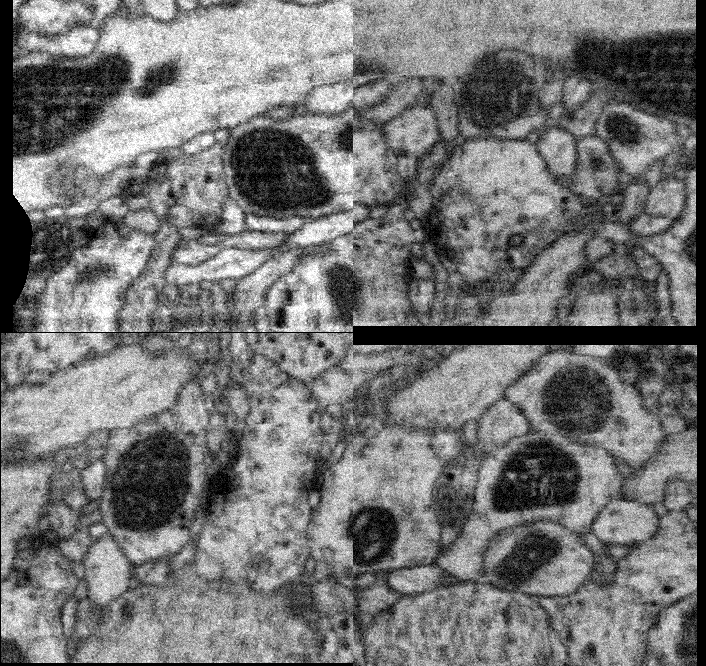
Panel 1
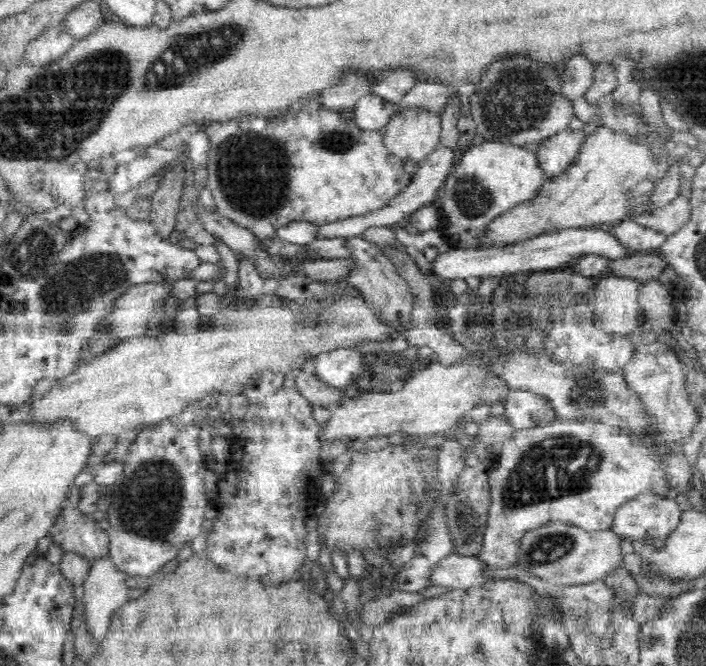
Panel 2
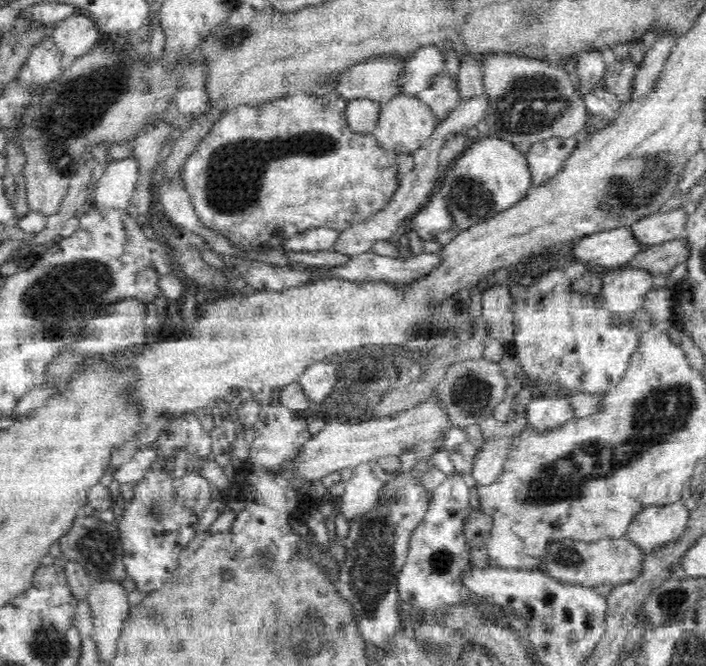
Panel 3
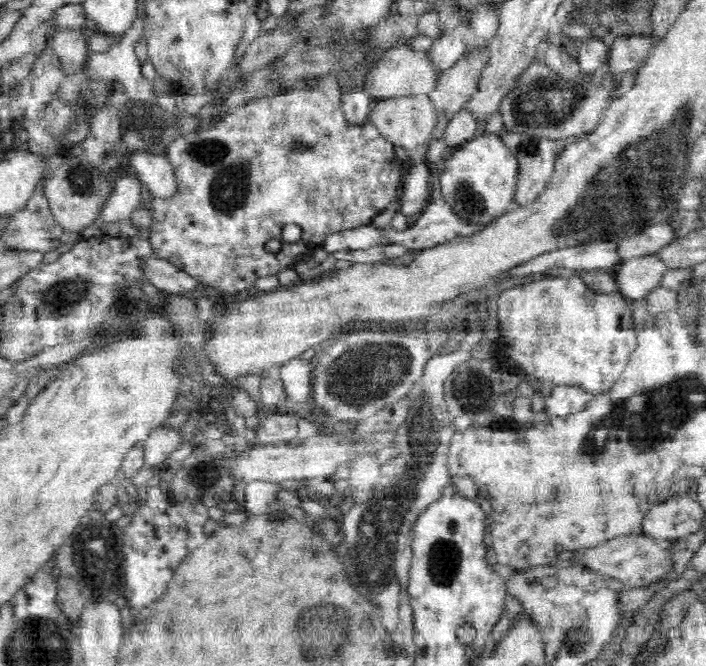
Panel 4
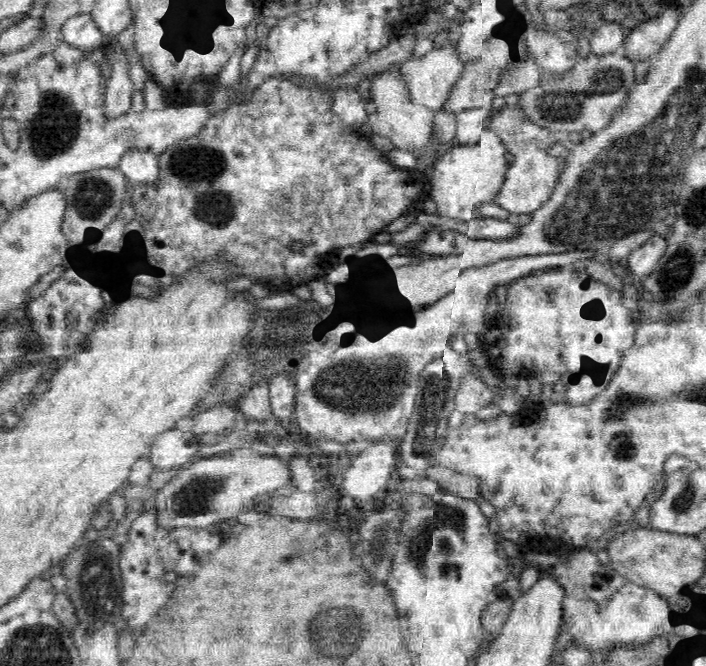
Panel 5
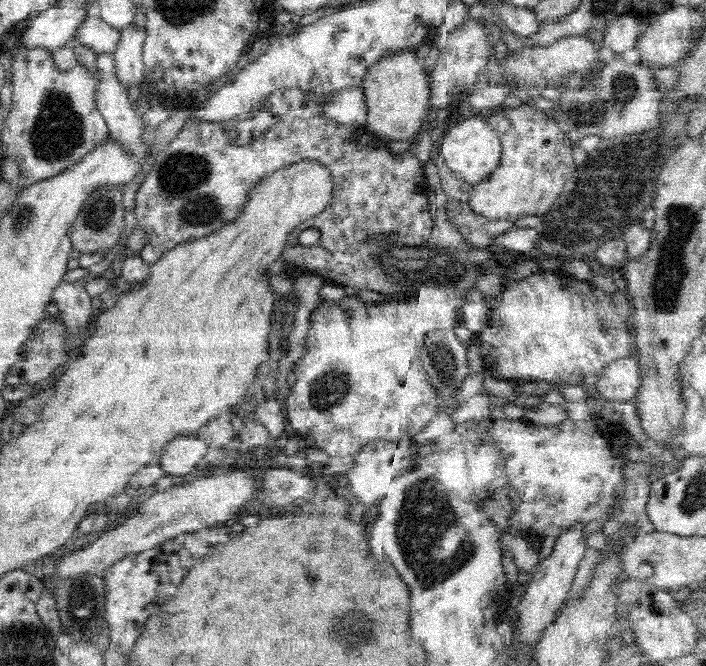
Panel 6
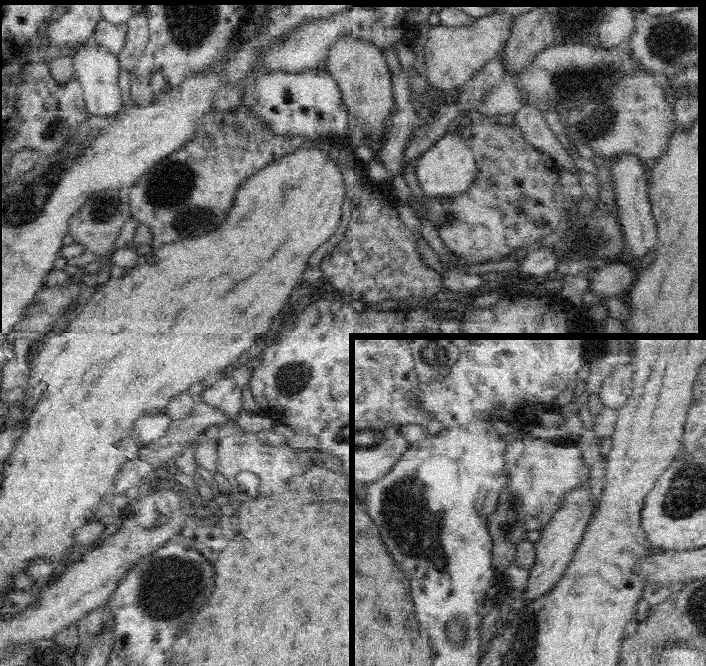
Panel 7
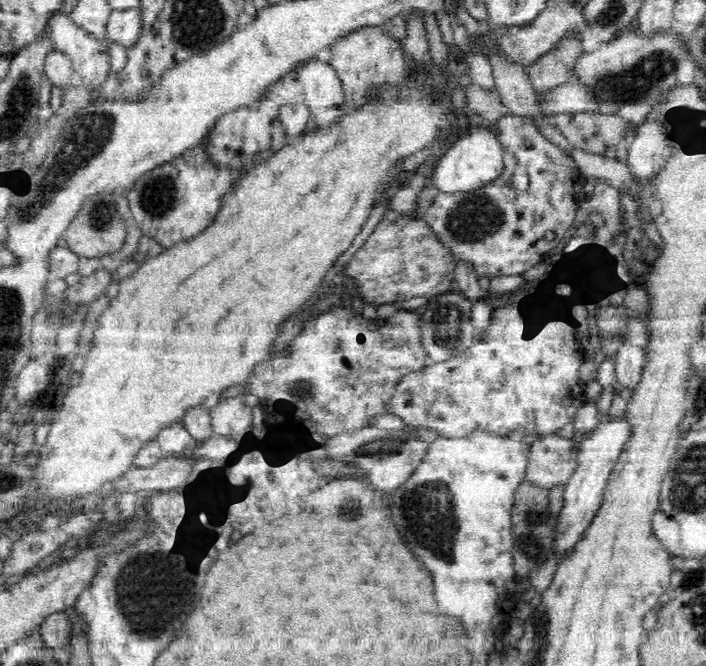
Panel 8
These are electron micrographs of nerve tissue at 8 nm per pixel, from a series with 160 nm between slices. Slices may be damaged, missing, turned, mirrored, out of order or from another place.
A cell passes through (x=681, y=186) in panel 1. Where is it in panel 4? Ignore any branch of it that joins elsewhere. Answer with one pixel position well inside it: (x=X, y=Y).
(x=646, y=243)

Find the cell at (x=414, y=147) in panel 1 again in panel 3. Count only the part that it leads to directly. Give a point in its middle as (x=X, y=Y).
(x=406, y=124)

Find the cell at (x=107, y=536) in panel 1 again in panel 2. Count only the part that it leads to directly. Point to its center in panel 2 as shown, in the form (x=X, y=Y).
(x=105, y=590)

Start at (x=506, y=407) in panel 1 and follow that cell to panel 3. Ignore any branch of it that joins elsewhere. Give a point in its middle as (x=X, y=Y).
(x=542, y=413)

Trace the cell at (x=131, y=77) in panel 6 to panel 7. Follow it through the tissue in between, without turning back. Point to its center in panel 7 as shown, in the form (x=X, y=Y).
(x=137, y=33)

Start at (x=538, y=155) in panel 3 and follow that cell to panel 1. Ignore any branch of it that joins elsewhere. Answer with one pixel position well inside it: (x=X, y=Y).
(x=560, y=150)

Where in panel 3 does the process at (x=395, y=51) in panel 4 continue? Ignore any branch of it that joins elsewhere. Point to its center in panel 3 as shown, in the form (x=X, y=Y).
(x=375, y=80)

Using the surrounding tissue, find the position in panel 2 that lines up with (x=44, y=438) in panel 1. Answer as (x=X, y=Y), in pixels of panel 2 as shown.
(x=44, y=442)

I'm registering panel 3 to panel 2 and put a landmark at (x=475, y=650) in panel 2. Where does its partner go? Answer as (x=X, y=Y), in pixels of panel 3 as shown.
(x=472, y=652)

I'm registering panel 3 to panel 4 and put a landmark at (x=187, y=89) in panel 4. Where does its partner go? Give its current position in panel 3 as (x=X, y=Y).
(x=187, y=88)

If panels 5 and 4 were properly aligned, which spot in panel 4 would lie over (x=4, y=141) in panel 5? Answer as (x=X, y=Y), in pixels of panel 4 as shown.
(x=4, y=133)

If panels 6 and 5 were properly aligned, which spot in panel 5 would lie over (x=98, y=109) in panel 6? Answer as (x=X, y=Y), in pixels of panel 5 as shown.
(x=96, y=111)

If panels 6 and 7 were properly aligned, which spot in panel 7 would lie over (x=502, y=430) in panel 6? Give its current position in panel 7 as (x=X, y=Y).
(x=490, y=437)

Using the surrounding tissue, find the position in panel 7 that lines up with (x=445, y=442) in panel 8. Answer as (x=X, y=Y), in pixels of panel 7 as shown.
(x=435, y=444)

